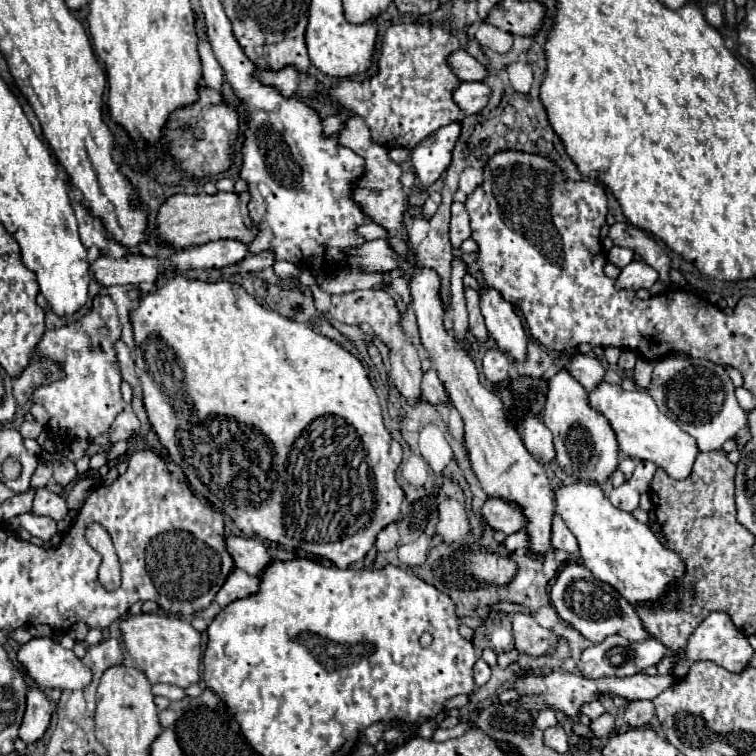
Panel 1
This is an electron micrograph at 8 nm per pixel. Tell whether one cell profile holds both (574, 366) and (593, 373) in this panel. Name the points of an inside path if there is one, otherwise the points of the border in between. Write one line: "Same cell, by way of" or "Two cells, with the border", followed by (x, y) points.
Same cell, by way of (588, 367)

